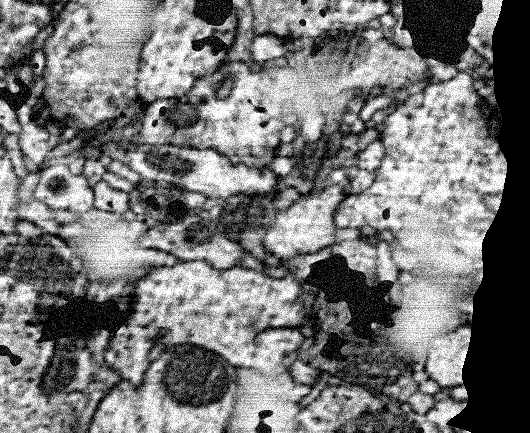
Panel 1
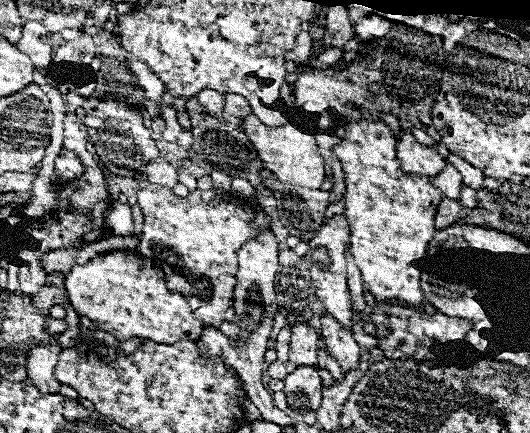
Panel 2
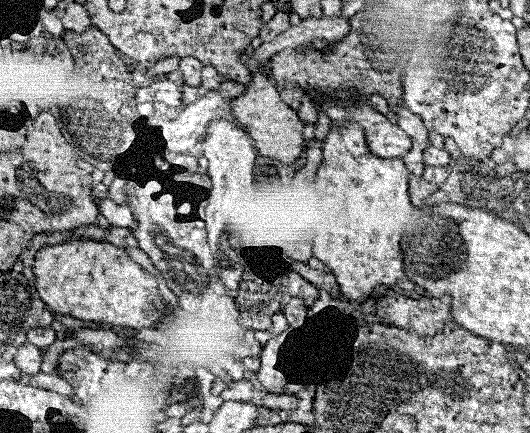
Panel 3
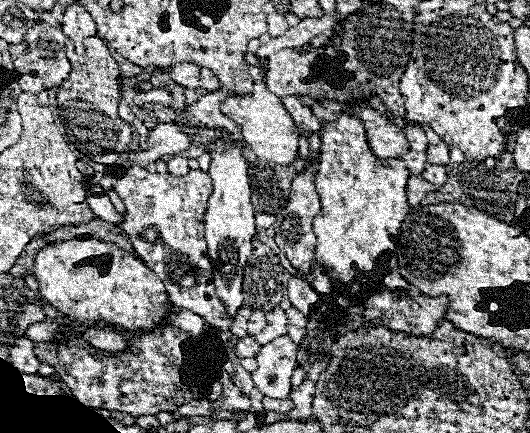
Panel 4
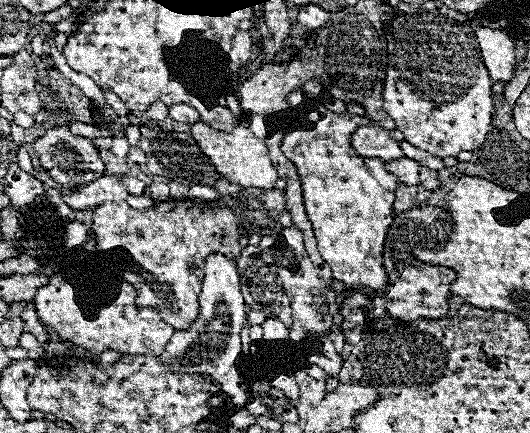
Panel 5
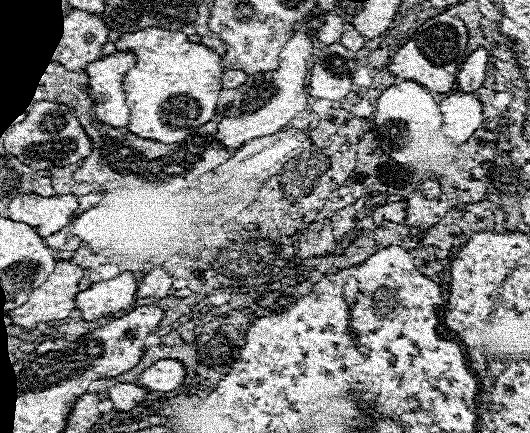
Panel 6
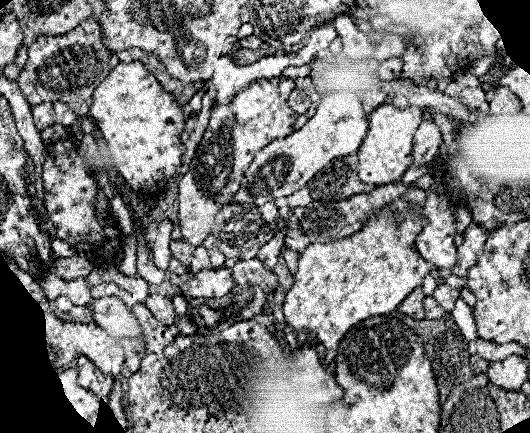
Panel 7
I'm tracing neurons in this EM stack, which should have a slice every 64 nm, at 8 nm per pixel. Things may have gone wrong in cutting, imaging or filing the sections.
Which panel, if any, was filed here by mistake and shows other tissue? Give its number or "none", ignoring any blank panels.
6

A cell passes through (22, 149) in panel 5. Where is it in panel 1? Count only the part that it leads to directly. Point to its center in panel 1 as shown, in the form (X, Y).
(287, 2)

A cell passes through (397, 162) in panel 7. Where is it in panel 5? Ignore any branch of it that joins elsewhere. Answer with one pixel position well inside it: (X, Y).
(238, 155)

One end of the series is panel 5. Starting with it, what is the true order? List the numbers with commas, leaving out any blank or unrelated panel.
5, 2, 1, 4, 3, 7

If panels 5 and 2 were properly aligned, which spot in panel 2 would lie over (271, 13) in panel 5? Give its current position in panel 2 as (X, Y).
(331, 17)

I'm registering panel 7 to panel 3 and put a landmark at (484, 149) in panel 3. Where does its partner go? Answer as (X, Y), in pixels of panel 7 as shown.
(482, 334)

